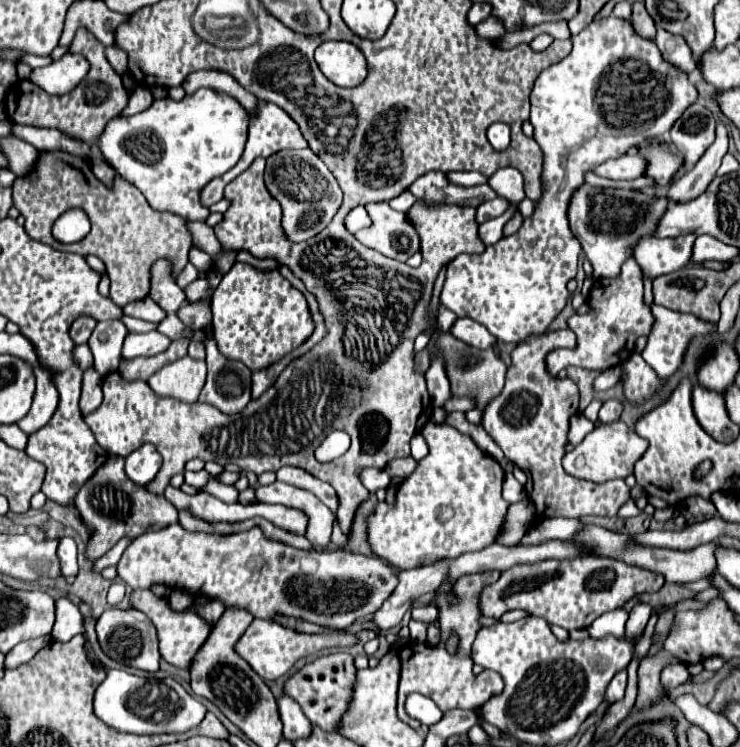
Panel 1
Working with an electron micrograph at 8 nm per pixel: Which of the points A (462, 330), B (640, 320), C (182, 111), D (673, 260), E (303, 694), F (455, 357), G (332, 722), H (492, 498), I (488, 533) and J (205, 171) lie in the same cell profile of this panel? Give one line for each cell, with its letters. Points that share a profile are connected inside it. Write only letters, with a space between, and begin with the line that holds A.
A
B
C J
D
E G
F
H I

